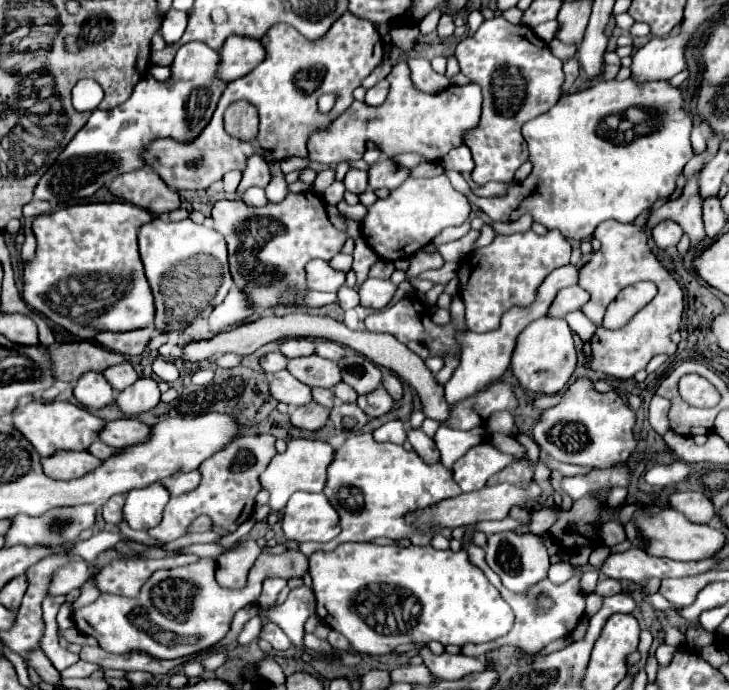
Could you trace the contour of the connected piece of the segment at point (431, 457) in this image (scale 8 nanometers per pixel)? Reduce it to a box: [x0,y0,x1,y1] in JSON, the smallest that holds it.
[408,429,440,463]

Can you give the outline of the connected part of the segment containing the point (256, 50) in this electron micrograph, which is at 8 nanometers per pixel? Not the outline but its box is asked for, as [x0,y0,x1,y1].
[220,37,266,81]

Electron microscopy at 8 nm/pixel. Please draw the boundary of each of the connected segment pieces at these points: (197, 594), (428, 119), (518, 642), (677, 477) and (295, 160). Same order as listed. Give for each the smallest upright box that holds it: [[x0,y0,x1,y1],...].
[[72,549,308,659],[308,61,482,167],[462,543,586,653],[644,461,690,487],[280,157,311,174]]

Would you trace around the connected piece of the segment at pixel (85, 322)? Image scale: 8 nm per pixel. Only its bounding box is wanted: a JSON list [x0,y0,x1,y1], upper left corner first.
[24,201,154,339]

